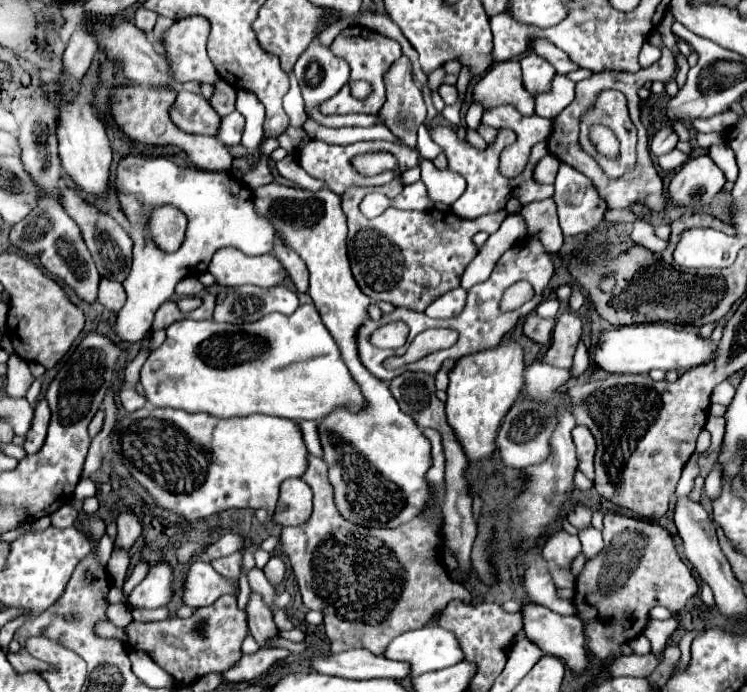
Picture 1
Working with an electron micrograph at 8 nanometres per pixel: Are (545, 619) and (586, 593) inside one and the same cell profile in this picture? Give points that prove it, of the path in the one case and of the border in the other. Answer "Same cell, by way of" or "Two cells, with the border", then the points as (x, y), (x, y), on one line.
Two cells, with the border (576, 615), (582, 617), (583, 620), (586, 620), (586, 649), (588, 649), (588, 657), (590, 657), (591, 659)

